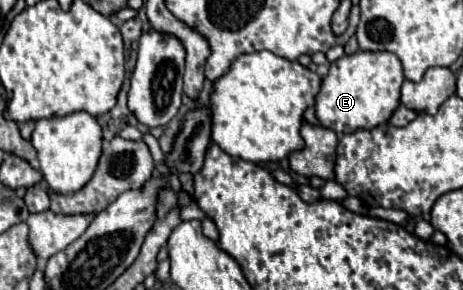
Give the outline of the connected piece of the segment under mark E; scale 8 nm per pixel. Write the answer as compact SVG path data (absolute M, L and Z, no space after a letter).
M358 51L354 55L344 55L330 65L328 75L322 79L322 89L316 95L316 117L322 127L336 133L376 129L398 109L402 83L402 63L390 51Z

